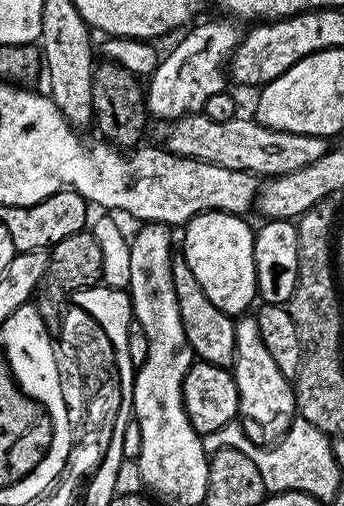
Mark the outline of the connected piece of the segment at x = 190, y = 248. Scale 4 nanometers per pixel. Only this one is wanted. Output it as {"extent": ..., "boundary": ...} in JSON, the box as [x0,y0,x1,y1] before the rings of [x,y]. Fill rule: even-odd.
{"extent":[183,211,258,317],"boundary":[[[204,211],[184,224],[185,248],[183,254],[195,281],[207,298],[223,309],[223,313],[234,317],[246,314],[258,298],[255,281],[255,253],[253,252],[254,228],[249,228],[248,218],[232,215],[226,211]],[[254,299],[254,303],[253,303]]]}

